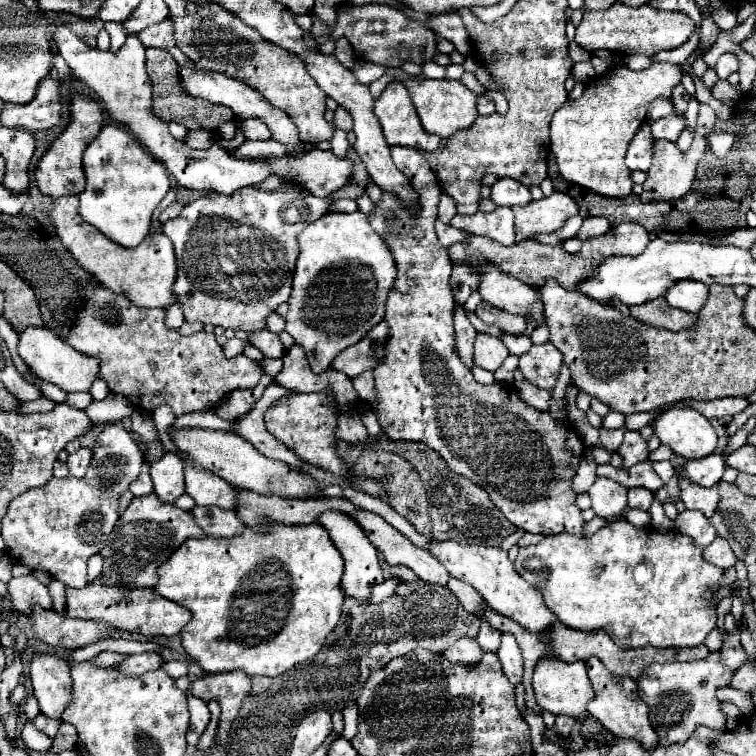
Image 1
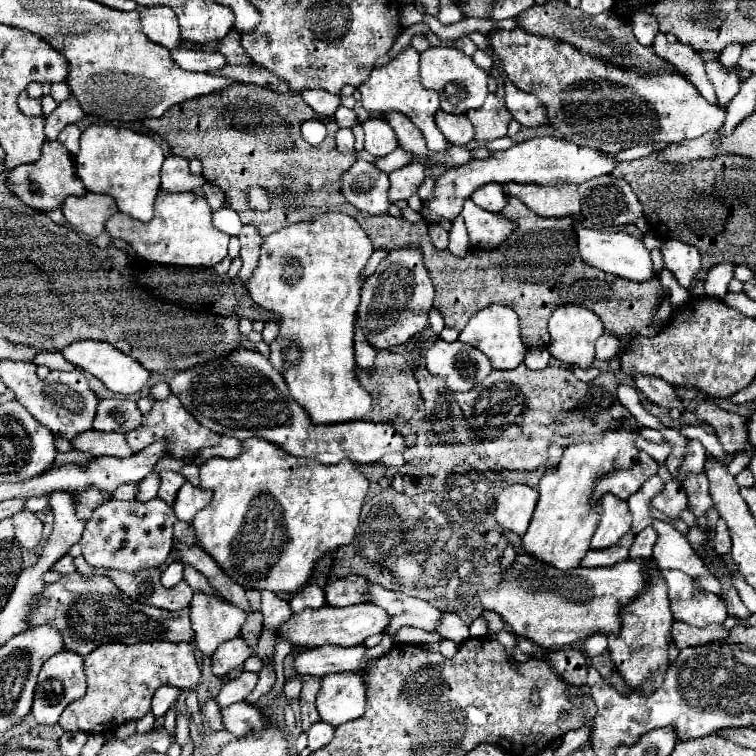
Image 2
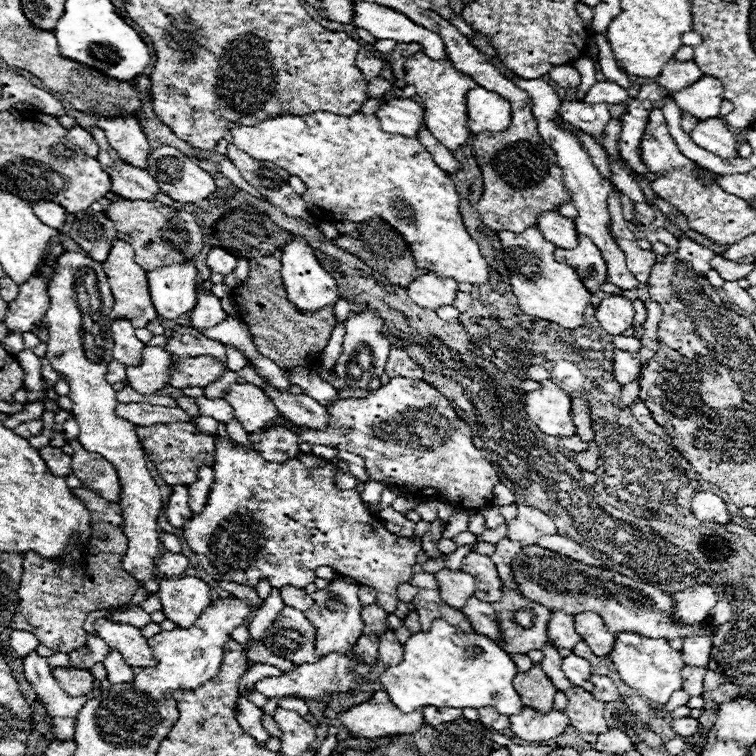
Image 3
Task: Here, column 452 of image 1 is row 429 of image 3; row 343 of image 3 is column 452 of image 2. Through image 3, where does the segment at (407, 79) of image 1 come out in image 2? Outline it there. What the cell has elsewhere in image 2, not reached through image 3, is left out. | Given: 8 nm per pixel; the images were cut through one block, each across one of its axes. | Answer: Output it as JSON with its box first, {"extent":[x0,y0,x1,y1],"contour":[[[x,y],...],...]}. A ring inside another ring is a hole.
{"extent":[420,46,490,114],"contour":[[[434,46],[420,54],[420,80],[426,88],[432,88],[440,94],[442,110],[452,114],[466,114],[472,108],[482,106],[488,96],[488,78],[490,74],[474,64],[474,60],[450,46]]]}

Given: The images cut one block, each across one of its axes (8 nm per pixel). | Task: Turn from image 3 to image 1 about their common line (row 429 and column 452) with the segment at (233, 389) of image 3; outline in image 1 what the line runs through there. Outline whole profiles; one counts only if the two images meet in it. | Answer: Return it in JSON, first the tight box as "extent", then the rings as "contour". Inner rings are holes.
{"extent":[448,242,544,324],"contour":[[[456,242],[452,246],[448,246],[448,254],[450,254],[450,260],[456,262],[456,264],[466,264],[468,268],[474,268],[480,276],[480,284],[478,284],[478,292],[470,294],[470,298],[464,302],[464,310],[466,312],[474,312],[476,306],[486,300],[488,304],[496,306],[496,308],[502,308],[506,312],[512,312],[512,314],[522,314],[522,316],[528,316],[532,314],[534,322],[540,324],[544,322],[544,310],[542,310],[542,302],[540,302],[540,294],[534,292],[530,286],[526,286],[524,282],[518,282],[518,278],[510,278],[510,274],[502,274],[498,272],[498,266],[494,266],[492,262],[486,262],[486,258],[480,258],[480,254],[468,254],[468,242]]]}

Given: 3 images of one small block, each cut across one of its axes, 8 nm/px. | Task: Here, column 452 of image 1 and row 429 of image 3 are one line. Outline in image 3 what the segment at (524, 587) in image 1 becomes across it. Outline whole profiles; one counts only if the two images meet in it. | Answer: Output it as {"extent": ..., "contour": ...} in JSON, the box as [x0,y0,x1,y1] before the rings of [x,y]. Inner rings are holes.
{"extent":[526,380,574,436],"contour":[[[542,380],[542,388],[526,394],[528,418],[548,436],[574,436],[572,398],[552,380]]]}

